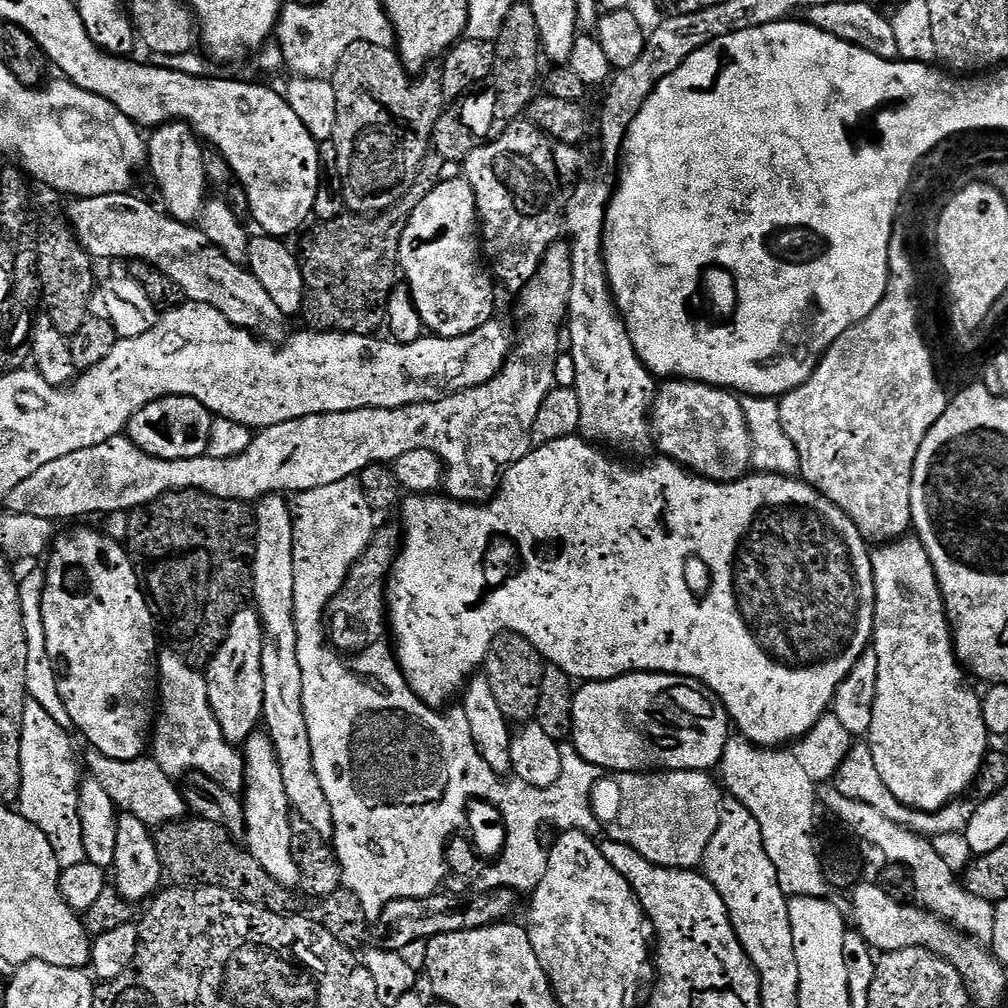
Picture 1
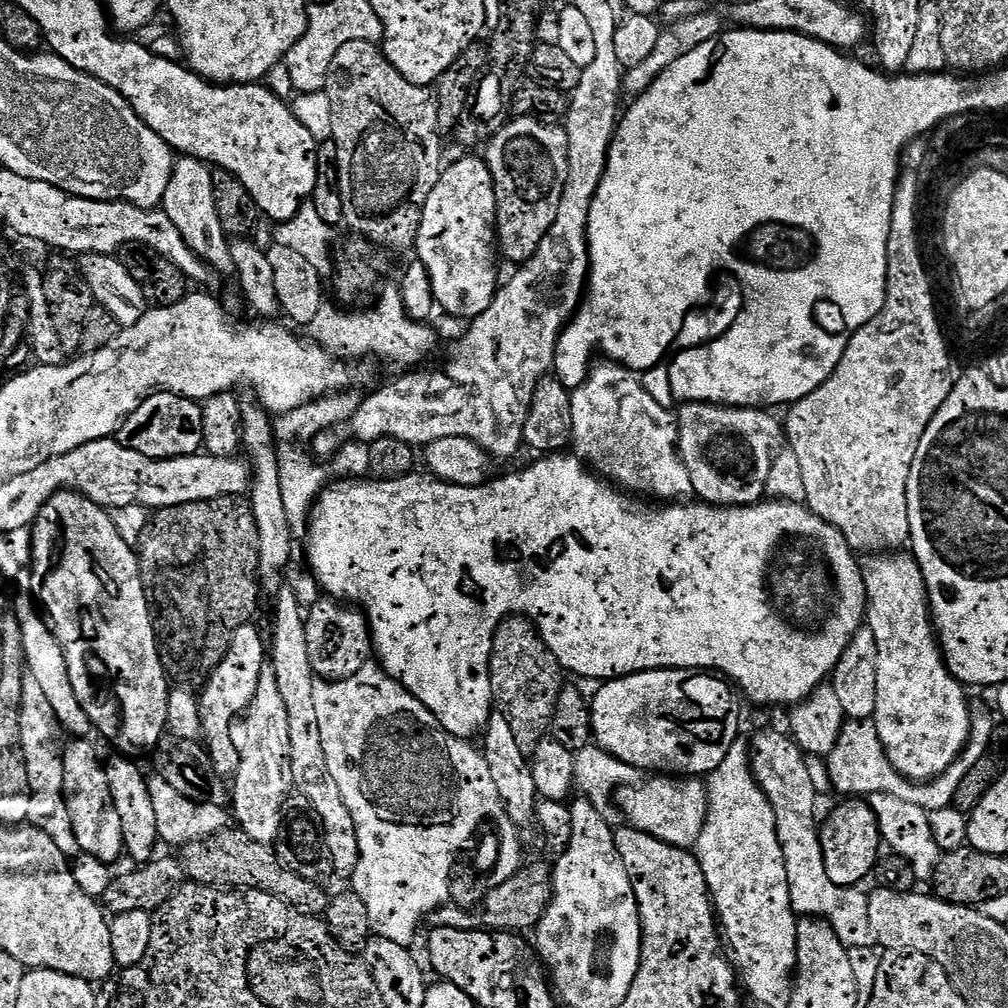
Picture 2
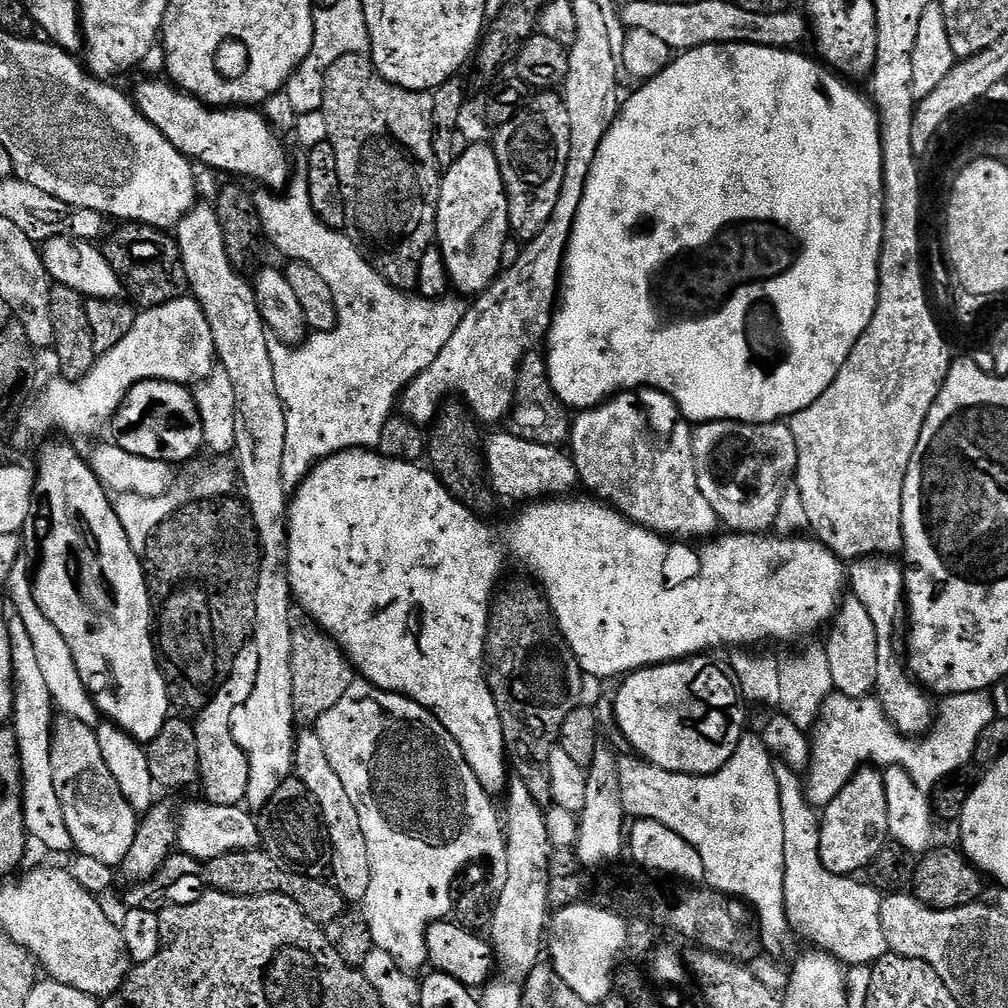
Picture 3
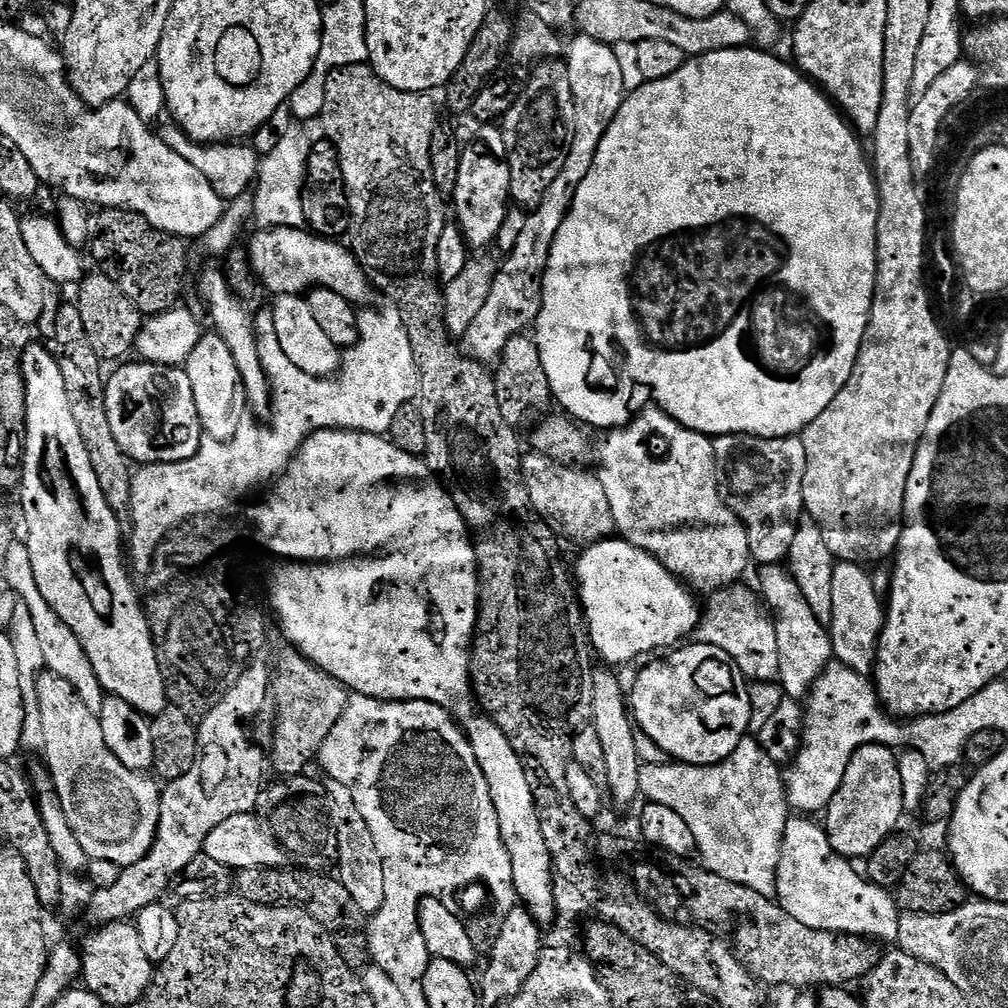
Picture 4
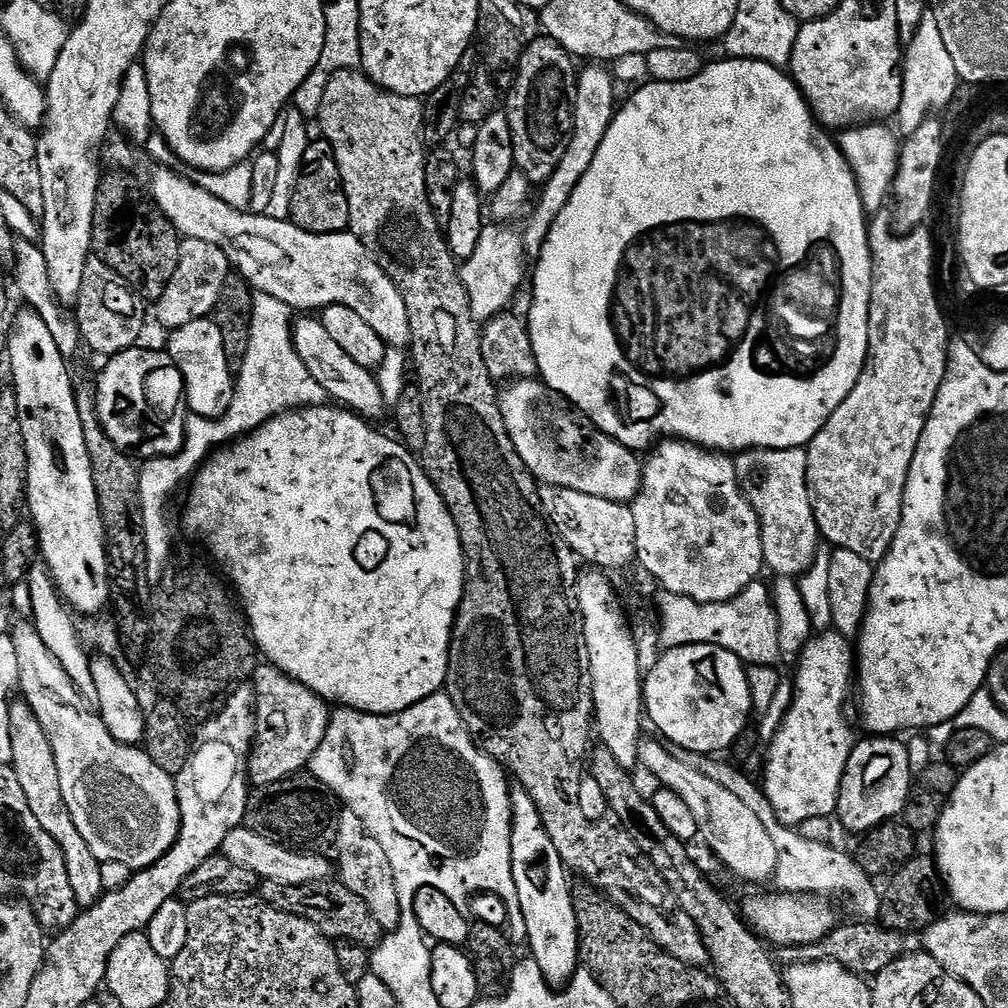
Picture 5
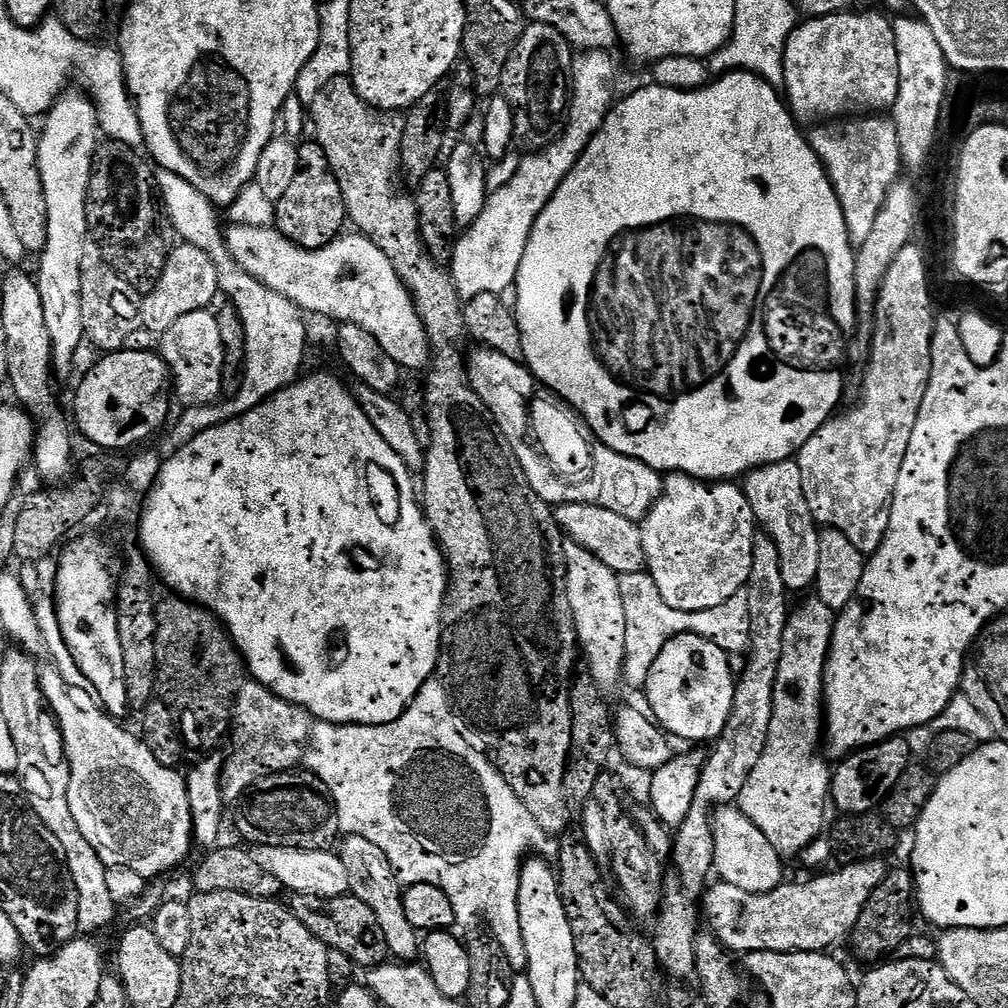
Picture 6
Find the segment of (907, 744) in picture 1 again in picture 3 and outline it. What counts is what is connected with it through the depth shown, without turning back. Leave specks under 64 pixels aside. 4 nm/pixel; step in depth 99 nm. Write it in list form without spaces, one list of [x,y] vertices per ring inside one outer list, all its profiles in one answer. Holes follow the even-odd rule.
[[[864,556],[860,560],[851,561],[846,580],[850,585],[851,595],[856,596],[862,602],[862,606],[866,606],[866,610],[870,610],[870,618],[874,621],[874,628],[878,630],[878,678],[875,699],[880,701],[886,718],[903,736],[919,738],[925,735],[934,723],[934,700],[917,684],[906,667],[904,569],[895,559],[886,556]]]

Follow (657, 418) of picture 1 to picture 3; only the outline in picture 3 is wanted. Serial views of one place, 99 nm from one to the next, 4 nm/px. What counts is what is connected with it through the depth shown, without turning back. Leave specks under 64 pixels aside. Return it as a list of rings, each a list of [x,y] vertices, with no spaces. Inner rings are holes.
[[[715,420],[697,424],[692,430],[692,449],[698,490],[714,506],[714,514],[725,529],[736,534],[764,534],[771,529],[768,528],[771,524],[777,523],[780,503],[798,466],[798,446],[787,423],[743,424],[737,420]]]

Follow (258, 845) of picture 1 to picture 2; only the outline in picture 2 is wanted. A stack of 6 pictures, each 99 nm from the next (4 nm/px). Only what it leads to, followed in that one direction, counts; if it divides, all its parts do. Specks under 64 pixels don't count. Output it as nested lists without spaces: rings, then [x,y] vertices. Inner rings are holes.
[[[265,666],[258,678],[258,686],[254,690],[254,698],[243,709],[244,717],[237,719],[232,725],[234,750],[238,750],[238,770],[234,783],[230,788],[230,808],[239,831],[246,833],[254,842],[275,845],[280,839],[280,816],[284,813],[284,803],[293,791],[292,771],[290,770],[290,718],[286,715],[286,702],[282,702],[282,693],[278,690],[278,682],[274,670]]]

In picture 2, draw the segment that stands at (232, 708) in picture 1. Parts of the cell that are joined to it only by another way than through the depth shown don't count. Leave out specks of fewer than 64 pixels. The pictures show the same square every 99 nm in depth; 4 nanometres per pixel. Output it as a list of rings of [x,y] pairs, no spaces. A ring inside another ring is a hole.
[[[255,623],[244,624],[234,630],[228,653],[222,658],[220,667],[212,673],[210,679],[204,684],[204,693],[199,693],[200,721],[204,727],[202,733],[203,743],[208,749],[210,758],[218,770],[218,774],[225,778],[235,777],[240,763],[238,750],[234,750],[232,737],[232,704],[240,703],[247,706],[254,698],[254,690],[258,686],[258,678],[266,666],[266,636],[256,629]]]

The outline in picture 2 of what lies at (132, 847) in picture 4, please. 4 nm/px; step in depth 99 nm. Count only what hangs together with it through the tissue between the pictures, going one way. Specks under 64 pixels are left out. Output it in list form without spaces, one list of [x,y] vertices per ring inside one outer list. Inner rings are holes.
[[[67,741],[63,749],[64,757],[64,801],[70,814],[70,822],[74,826],[74,838],[78,838],[78,846],[85,856],[93,856],[109,866],[115,865],[119,856],[125,855],[122,838],[122,818],[118,818],[118,810],[114,806],[114,798],[110,794],[108,769],[96,757],[93,741]]]

